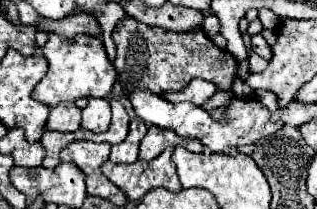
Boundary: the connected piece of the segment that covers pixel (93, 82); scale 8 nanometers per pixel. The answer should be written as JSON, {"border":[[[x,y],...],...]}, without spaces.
{"border":[[[49,33],[49,41],[43,45],[43,57],[49,65],[43,81],[37,83],[31,97],[41,101],[47,107],[57,107],[63,101],[77,101],[79,97],[105,97],[111,93],[113,83],[117,81],[117,71],[113,63],[107,59],[105,47],[99,37],[75,37],[73,41],[65,41],[63,37]]]}

